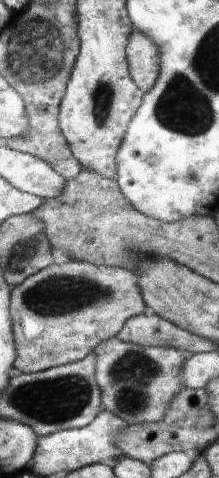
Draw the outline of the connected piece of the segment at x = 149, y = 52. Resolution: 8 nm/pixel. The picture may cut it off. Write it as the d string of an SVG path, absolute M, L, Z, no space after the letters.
M131 28L127 42L127 64L133 82L144 92L149 92L161 72L157 44L139 30Z

